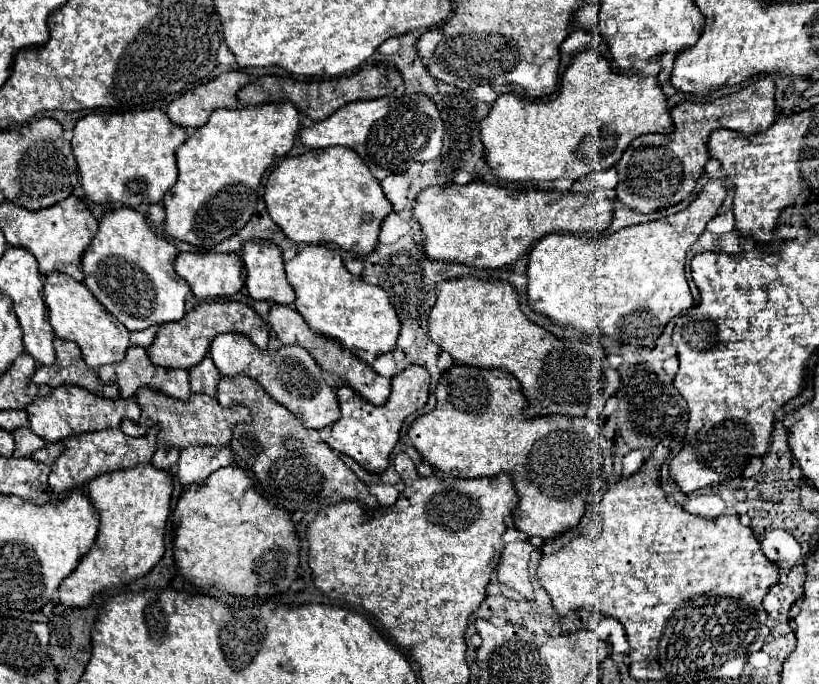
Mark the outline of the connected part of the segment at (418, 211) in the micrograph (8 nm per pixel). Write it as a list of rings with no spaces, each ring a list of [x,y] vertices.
[[[471,181],[469,185],[427,187],[419,193],[413,217],[421,223],[423,251],[433,261],[453,261],[471,269],[513,265],[527,249],[549,233],[605,231],[611,223],[611,201],[585,193],[511,191],[501,185]]]

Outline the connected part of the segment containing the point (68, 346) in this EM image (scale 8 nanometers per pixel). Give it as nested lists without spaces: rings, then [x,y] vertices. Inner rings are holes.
[[[55,339],[55,351],[57,351],[55,365],[37,367],[35,375],[31,377],[35,385],[47,385],[51,389],[59,385],[77,385],[99,397],[107,397],[107,399],[119,397],[119,389],[115,385],[99,383],[97,371],[85,365],[77,343]]]

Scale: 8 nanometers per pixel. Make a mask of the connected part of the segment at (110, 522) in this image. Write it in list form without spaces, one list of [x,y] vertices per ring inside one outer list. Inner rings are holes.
[[[141,463],[127,471],[101,475],[87,485],[91,505],[99,513],[99,533],[79,567],[59,585],[59,599],[69,609],[85,609],[99,591],[123,587],[145,577],[165,553],[165,525],[171,507],[173,479],[167,471]]]

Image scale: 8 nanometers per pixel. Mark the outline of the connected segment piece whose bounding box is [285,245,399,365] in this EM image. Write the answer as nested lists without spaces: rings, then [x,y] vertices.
[[[307,245],[289,263],[285,263],[285,273],[297,293],[295,307],[311,331],[339,341],[367,365],[371,365],[379,355],[395,349],[399,319],[387,291],[351,275],[337,249],[327,245]]]

